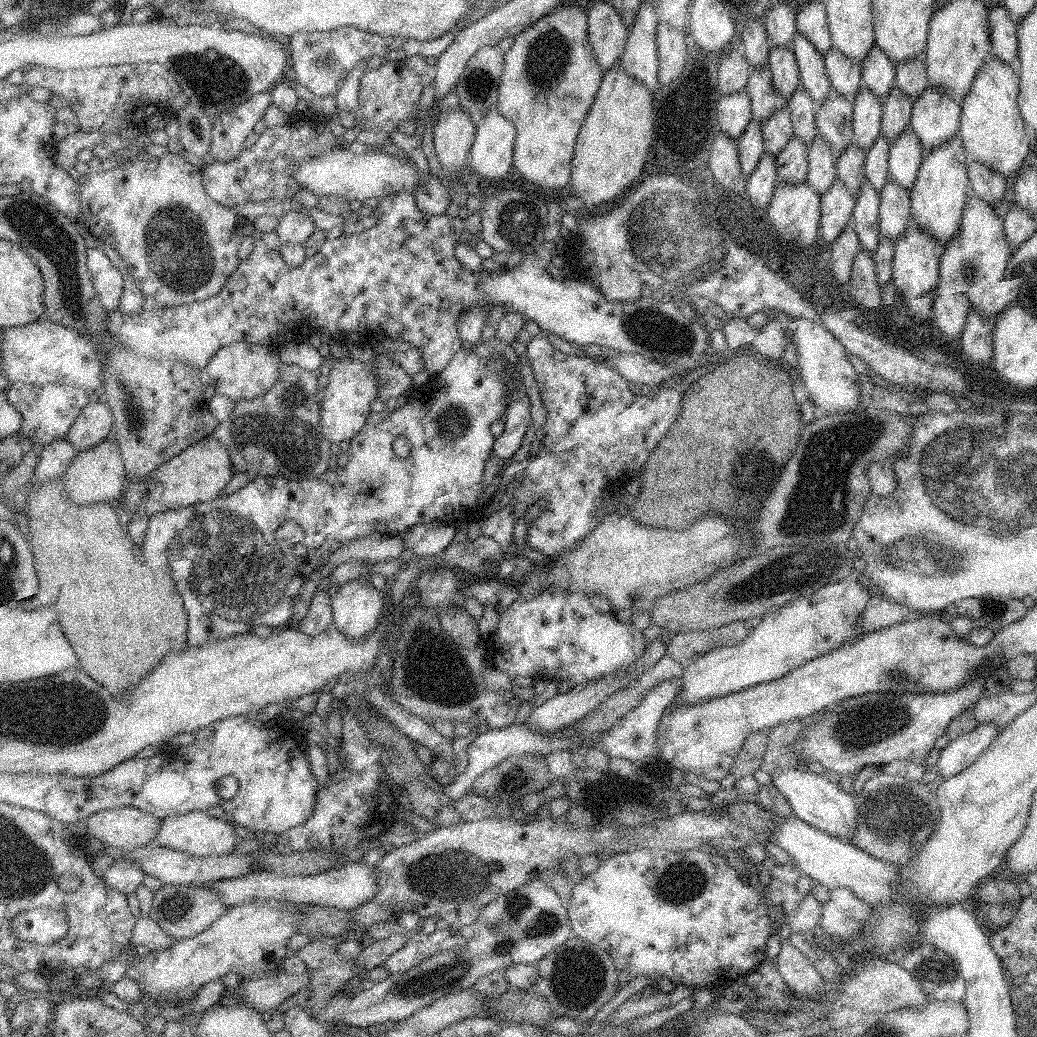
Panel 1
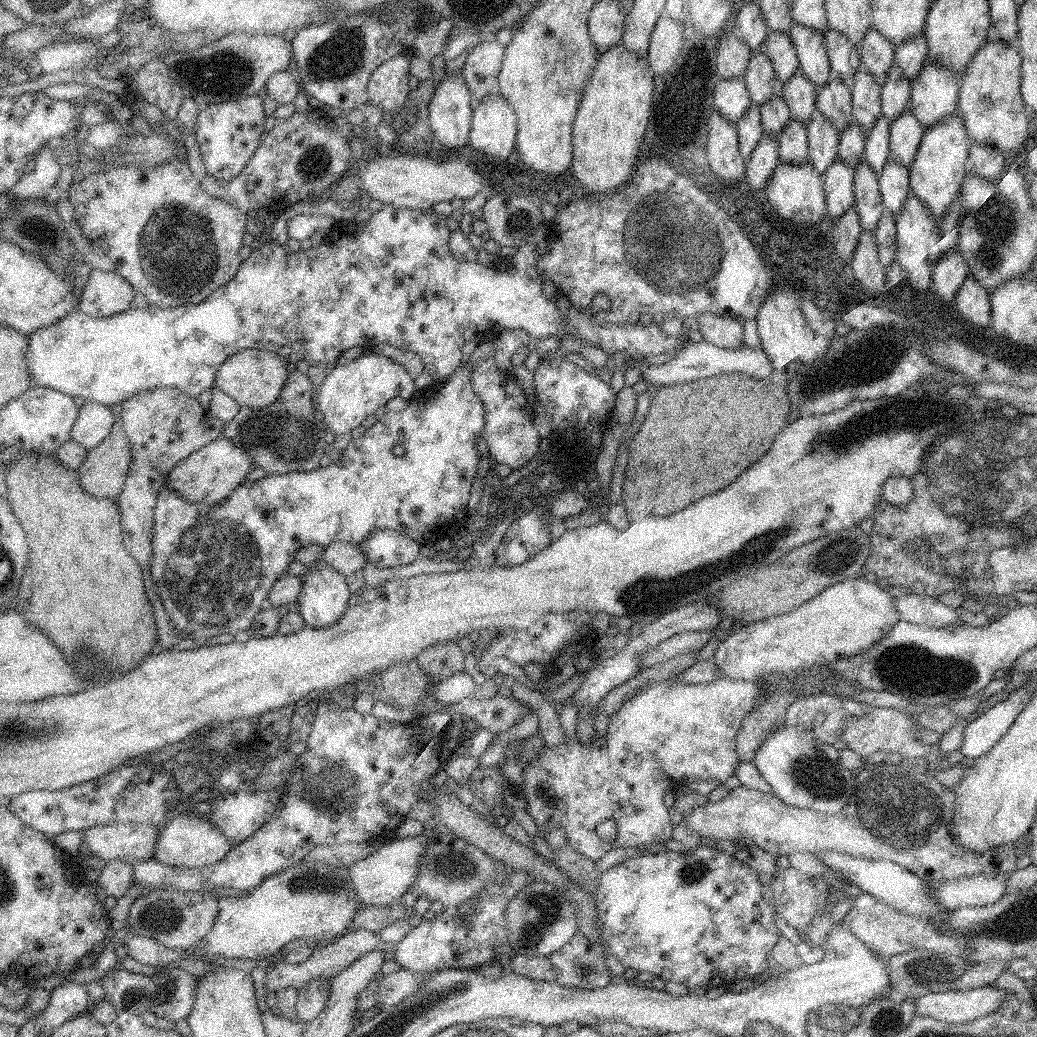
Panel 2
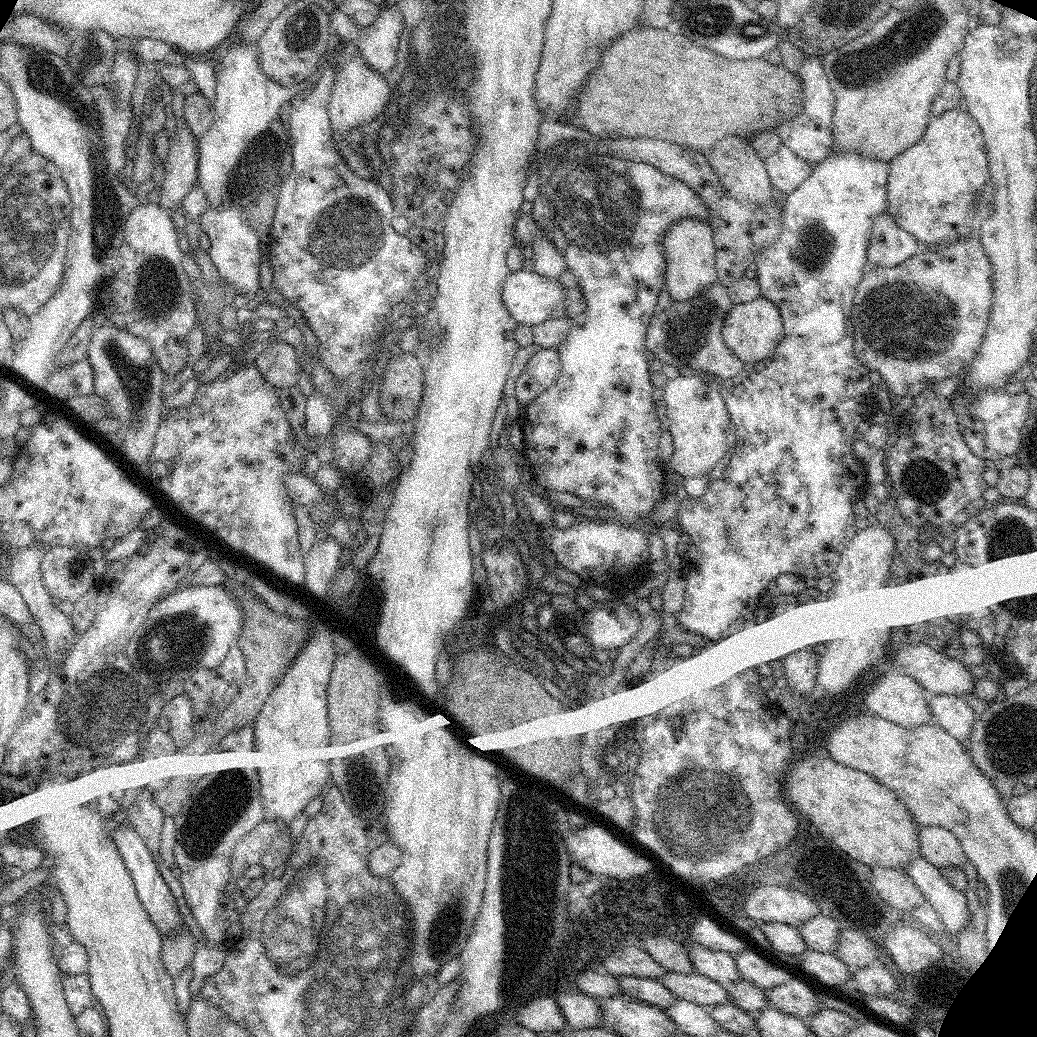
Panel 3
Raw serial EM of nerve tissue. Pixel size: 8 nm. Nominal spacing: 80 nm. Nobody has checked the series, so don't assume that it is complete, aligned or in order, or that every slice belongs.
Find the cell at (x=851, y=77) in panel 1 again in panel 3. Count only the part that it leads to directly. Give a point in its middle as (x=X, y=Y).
(x=829, y=1025)

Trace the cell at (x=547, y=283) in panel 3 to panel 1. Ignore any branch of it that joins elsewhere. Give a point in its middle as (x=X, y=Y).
(x=357, y=608)

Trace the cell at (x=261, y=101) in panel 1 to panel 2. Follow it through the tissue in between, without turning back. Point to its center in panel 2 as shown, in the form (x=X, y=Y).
(x=228, y=134)

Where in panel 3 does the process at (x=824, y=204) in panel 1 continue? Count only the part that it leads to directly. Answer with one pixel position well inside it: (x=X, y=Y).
(x=722, y=967)

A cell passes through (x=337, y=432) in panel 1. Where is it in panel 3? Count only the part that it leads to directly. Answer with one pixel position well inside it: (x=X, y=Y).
(x=699, y=420)

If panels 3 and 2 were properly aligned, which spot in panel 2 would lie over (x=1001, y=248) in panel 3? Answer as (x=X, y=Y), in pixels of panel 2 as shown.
(x=67, y=196)

